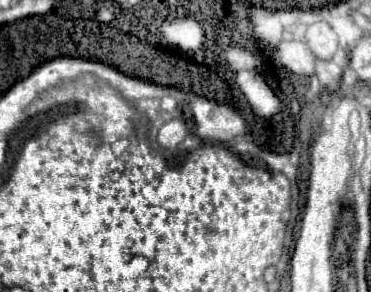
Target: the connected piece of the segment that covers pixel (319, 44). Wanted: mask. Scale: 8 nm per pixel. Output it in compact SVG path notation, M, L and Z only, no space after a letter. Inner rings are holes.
M324 22L312 24L306 32L306 38L308 38L308 44L310 44L312 52L316 54L316 58L320 58L320 60L332 60L334 58L338 40L336 40L334 30L328 24L324 24Z

